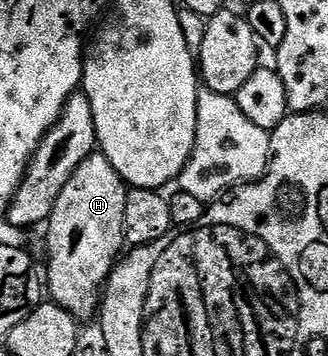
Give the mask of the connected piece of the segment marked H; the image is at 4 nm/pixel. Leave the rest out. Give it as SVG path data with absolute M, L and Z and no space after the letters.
M94 152L87 160L83 160L83 164L79 164L79 168L75 168L75 172L71 176L71 180L67 180L67 188L63 188L63 192L59 196L59 200L55 204L55 208L51 212L47 229L49 229L49 282L47 278L47 294L57 305L62 306L68 314L73 315L78 320L84 320L98 313L99 303L103 297L103 287L109 280L109 275L113 273L113 267L118 261L119 255L122 253L121 246L126 245L125 229L123 228L123 208L127 204L127 184L119 176L119 172L115 172L115 168L105 159L105 155L100 152Z

